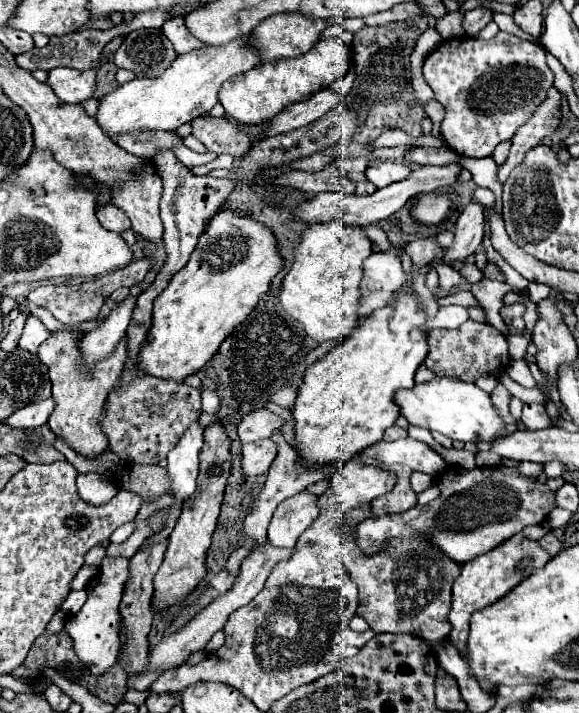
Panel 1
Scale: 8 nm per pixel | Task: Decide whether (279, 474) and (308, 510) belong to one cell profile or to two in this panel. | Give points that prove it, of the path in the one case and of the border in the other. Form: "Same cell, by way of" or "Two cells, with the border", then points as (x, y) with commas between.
Two cells, with the border (267, 542), (267, 530), (278, 505), (286, 499), (307, 490)

